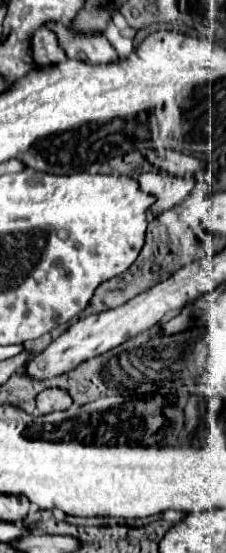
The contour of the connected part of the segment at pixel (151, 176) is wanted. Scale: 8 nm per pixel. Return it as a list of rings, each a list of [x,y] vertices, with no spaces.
[[[142,173],[138,177],[138,183],[144,193],[150,193],[156,197],[156,203],[150,207],[152,217],[158,217],[160,213],[176,207],[190,193],[186,191],[188,187],[184,187],[184,181],[180,181],[170,173]]]

